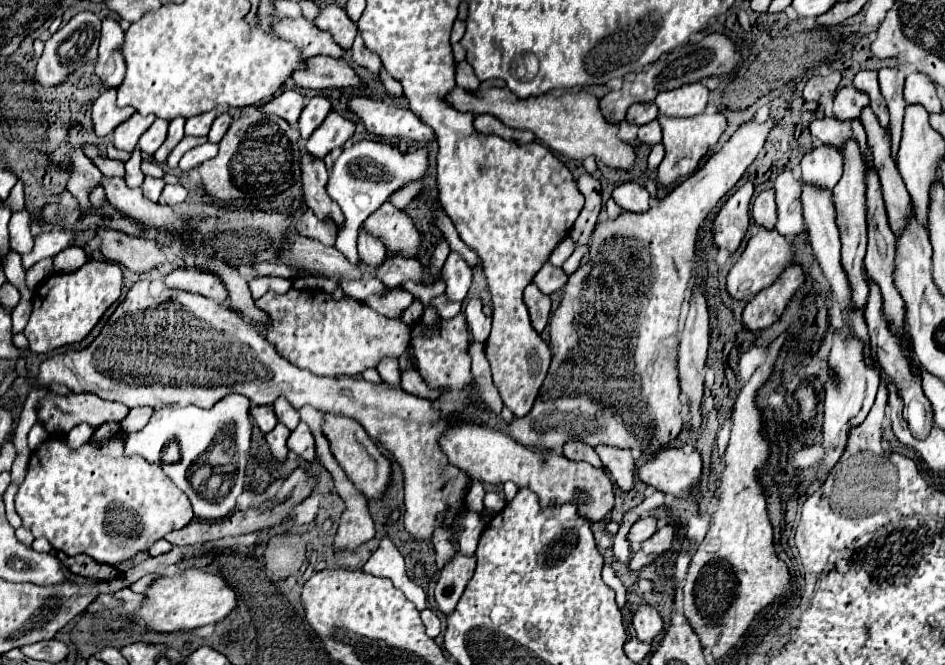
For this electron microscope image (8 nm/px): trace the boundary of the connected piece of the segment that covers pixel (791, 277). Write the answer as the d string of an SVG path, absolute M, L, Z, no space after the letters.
M797 264L787 266L783 274L773 282L773 286L761 290L747 302L743 310L743 328L755 334L775 324L791 296L803 282L805 282L803 268Z

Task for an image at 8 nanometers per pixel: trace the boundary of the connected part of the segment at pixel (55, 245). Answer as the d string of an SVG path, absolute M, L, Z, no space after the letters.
M51 230L51 232L41 232L35 238L35 246L29 254L23 256L23 268L29 270L33 264L37 264L43 258L51 258L59 254L63 248L71 246L73 242L73 232L69 230Z

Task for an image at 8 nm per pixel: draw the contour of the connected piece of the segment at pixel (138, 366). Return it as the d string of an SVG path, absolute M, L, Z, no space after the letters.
M185 266L165 276L165 284L169 288L153 294L149 290L149 280L135 282L89 348L67 352L65 356L57 354L41 364L37 376L41 386L29 390L11 434L17 452L11 468L11 480L15 484L21 484L27 472L31 454L27 434L37 422L35 402L49 392L47 384L51 382L65 384L71 392L91 392L103 400L115 400L131 408L161 408L171 404L211 408L231 392L247 396L253 404L271 406L279 396L285 396L297 410L311 404L321 412L331 412L323 416L323 436L329 440L331 452L349 480L367 498L381 498L391 478L391 462L379 454L375 442L395 456L405 482L405 528L413 538L431 540L437 526L435 514L447 512L443 526L449 528L453 540L457 540L457 520L461 516L459 512L465 512L463 494L469 478L461 470L455 470L439 450L437 440L439 432L445 428L445 420L433 410L431 400L411 396L399 386L387 386L385 382L373 384L363 378L347 376L323 378L289 364L249 322L227 306L217 304L227 298L227 288L213 272Z

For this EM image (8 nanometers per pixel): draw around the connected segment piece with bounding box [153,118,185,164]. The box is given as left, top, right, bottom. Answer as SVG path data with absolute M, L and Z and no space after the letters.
M175 118L175 120L169 122L167 140L165 140L163 146L153 154L153 158L155 158L159 164L165 162L165 158L167 158L167 154L173 150L173 146L183 140L183 136L185 136L185 134L183 134L183 124L185 124L185 118Z

